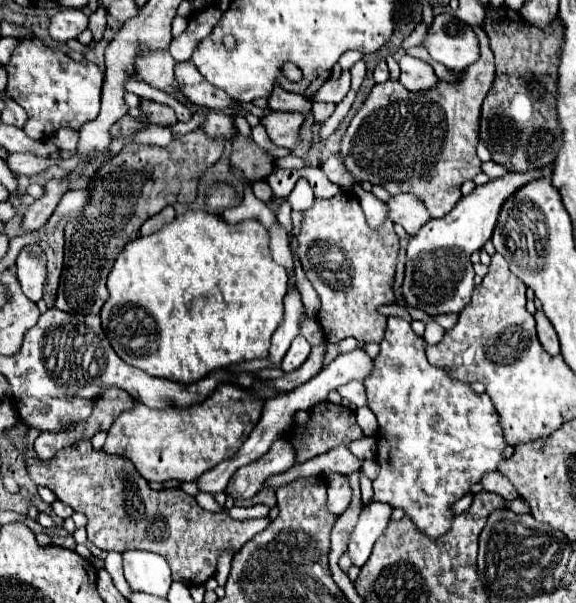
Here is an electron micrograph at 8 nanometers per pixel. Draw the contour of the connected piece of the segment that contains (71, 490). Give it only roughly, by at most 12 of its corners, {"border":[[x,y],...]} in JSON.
{"border":[[90,439],[26,457],[104,551],[154,551],[202,585],[268,519],[154,491]]}

